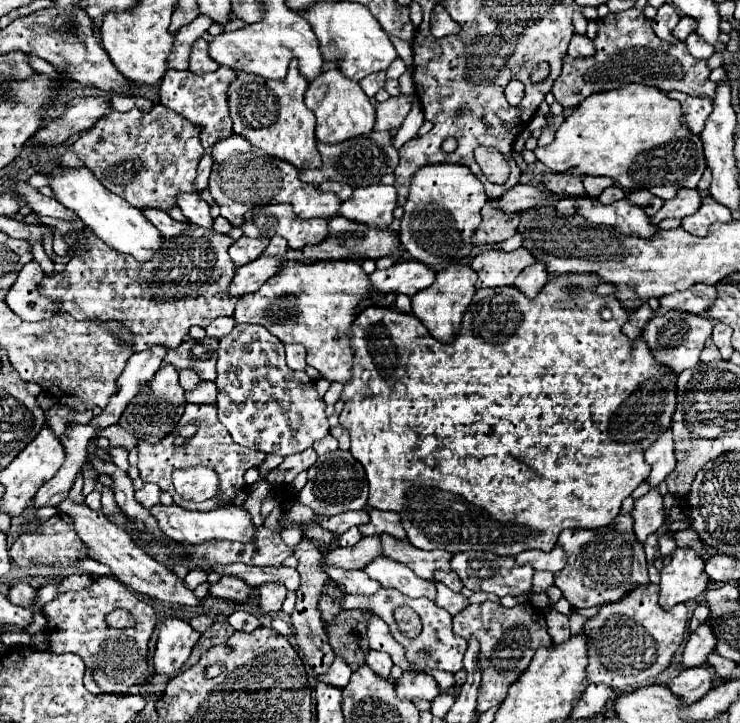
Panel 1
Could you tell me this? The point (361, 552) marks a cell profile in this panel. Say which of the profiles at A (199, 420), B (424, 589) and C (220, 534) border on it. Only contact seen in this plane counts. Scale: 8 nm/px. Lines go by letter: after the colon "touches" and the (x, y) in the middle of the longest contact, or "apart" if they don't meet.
A: apart
B: touches (370, 561)
C: apart

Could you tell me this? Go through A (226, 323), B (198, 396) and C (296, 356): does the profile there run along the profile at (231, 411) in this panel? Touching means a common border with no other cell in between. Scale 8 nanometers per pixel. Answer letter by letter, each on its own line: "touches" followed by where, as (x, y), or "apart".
A: touches (228, 333)
B: touches (216, 392)
C: touches (286, 362)

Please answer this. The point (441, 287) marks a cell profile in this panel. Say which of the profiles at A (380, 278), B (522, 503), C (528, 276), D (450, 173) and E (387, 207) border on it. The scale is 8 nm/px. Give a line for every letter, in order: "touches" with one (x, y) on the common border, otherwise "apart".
A: touches (426, 287)
B: touches (458, 329)
C: apart
D: touches (453, 265)
E: apart

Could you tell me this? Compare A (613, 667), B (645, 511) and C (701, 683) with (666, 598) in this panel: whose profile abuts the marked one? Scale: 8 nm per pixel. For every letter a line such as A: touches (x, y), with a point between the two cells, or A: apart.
A: touches (660, 604)
B: apart
C: apart

